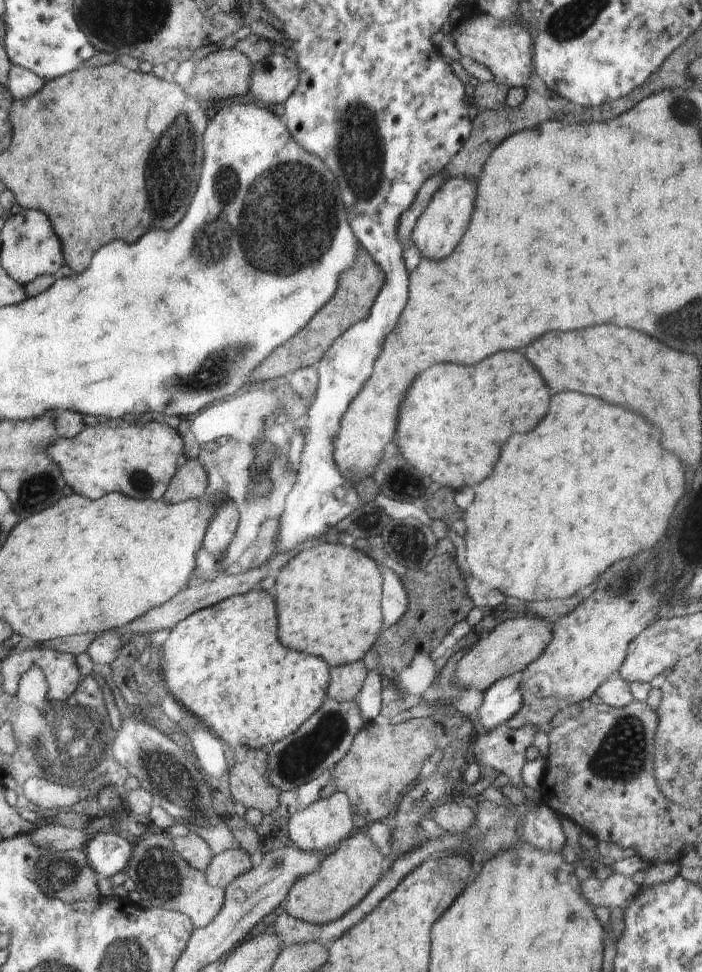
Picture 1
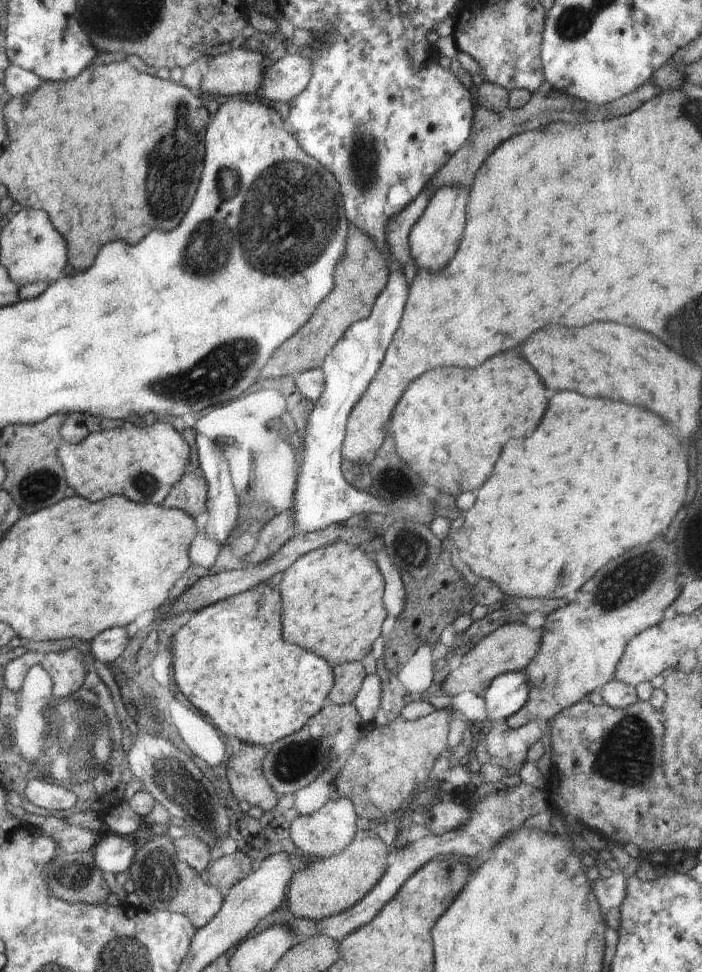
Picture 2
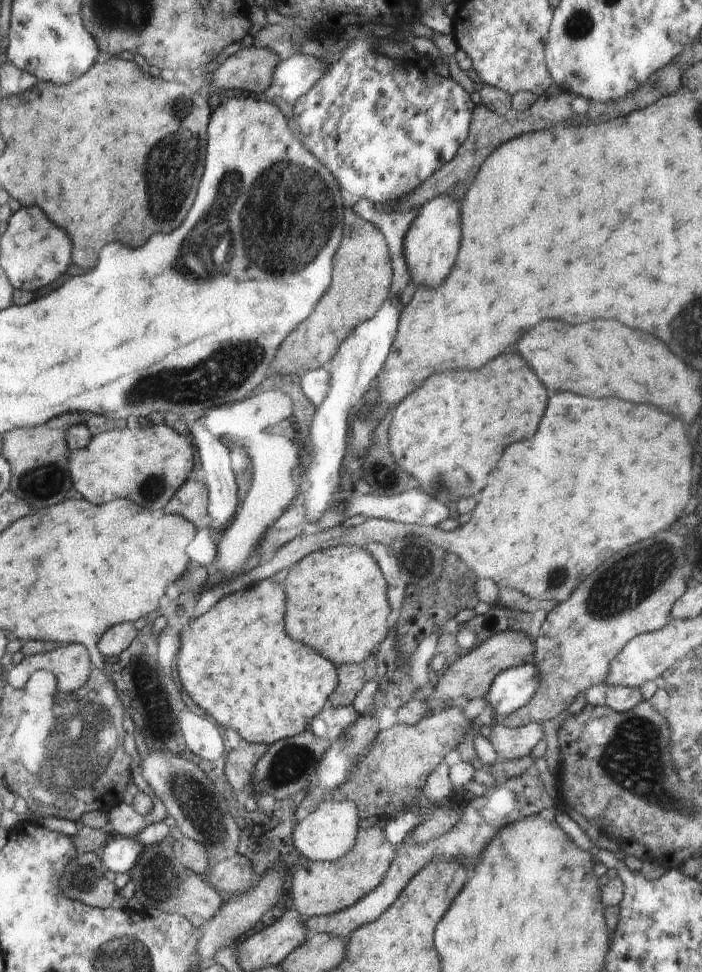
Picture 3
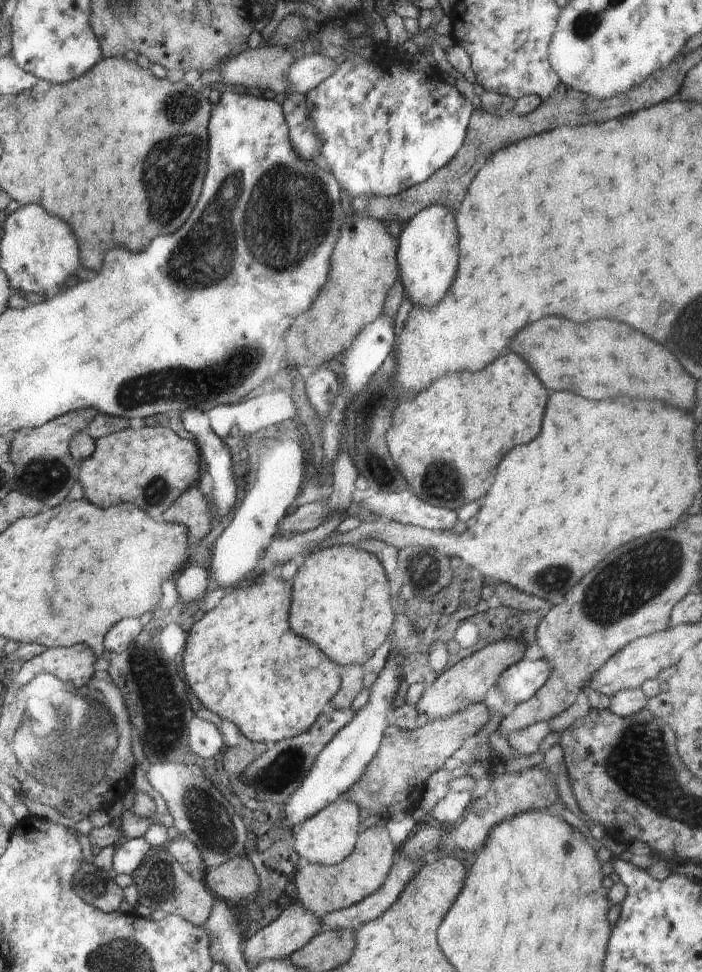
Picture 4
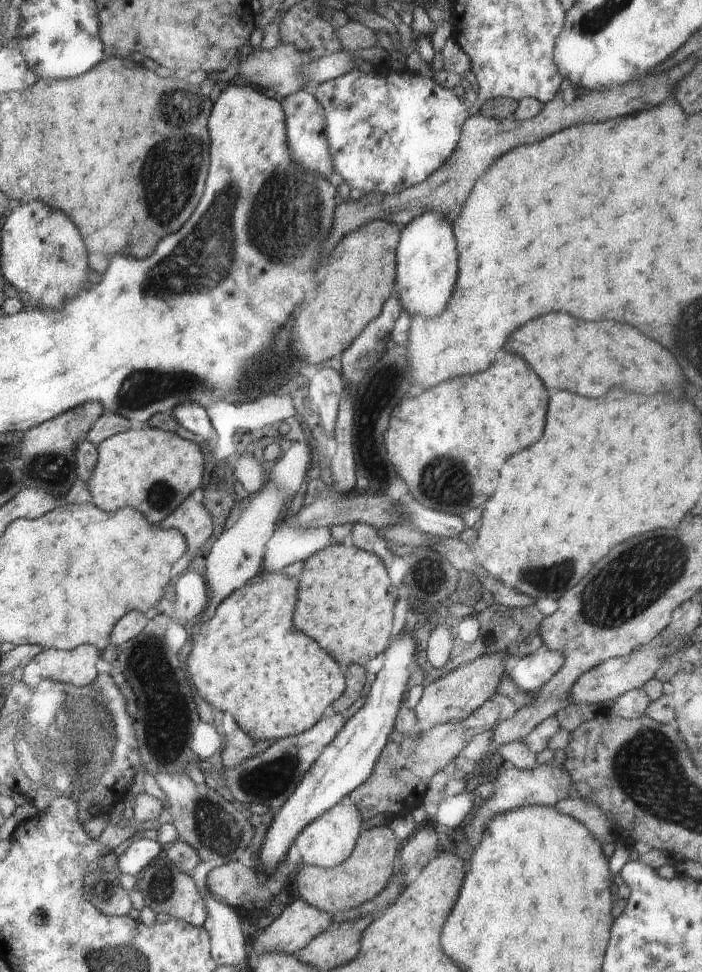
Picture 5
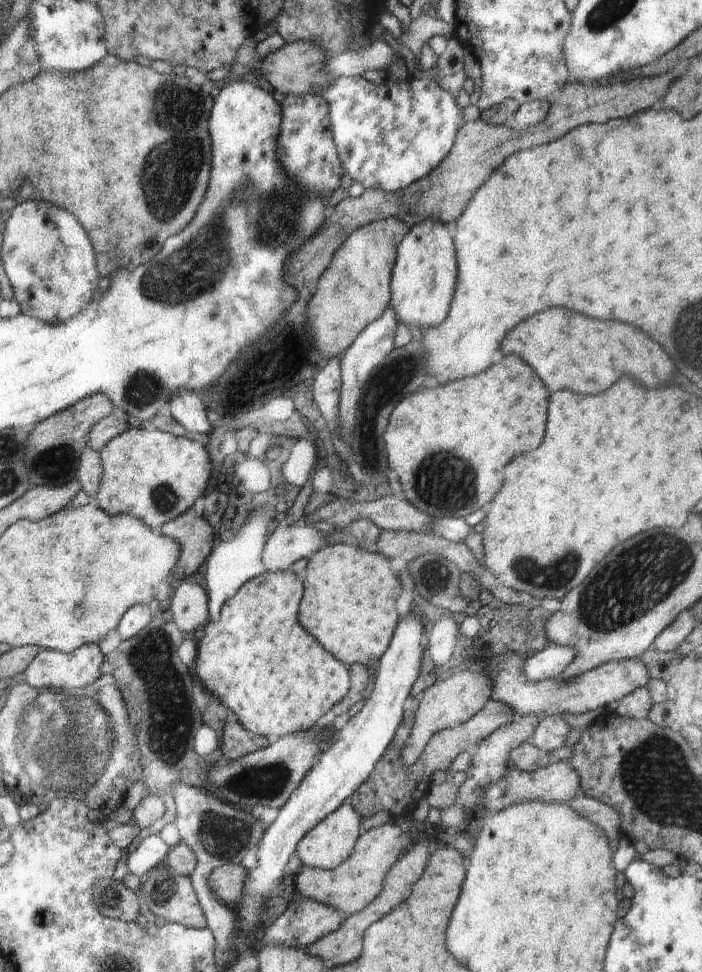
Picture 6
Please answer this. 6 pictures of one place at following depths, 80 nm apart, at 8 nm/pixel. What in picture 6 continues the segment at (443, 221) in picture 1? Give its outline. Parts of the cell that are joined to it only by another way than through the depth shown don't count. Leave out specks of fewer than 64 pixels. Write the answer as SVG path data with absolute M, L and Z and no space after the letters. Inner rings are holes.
M426 219L411 226L407 235L397 244L389 305L394 309L399 322L415 332L438 326L442 320L446 320L456 284L456 254L450 234L451 227L445 223Z

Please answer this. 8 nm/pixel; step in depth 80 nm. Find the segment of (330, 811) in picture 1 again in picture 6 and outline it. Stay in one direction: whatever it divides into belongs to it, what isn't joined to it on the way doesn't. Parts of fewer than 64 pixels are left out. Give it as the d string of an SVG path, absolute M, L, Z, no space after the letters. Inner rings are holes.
M342 803L334 812L323 818L298 843L298 858L302 860L302 864L321 869L335 869L339 864L342 864L352 854L360 836L361 817L354 807Z

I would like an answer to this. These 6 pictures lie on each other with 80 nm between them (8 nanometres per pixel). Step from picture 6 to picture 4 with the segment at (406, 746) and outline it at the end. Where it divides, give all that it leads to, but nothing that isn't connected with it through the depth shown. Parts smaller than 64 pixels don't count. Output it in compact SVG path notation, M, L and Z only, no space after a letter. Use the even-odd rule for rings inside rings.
M513 639L501 640L487 644L480 651L463 658L455 665L450 664L437 675L431 686L424 690L416 704L418 712L426 714L428 721L435 721L463 712L470 705L483 703L486 692L497 685L502 672L523 658L525 650L526 646L522 642L515 642Z

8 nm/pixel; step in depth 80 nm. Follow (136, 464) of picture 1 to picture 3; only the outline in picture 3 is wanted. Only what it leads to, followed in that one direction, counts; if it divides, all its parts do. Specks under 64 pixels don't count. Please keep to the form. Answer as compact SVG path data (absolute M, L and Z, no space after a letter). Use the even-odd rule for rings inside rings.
M165 424L139 427L131 430L122 427L120 430L112 429L92 436L91 443L86 449L70 451L69 471L74 478L74 488L86 498L94 500L94 504L104 504L114 498L126 498L134 500L136 504L142 504L142 508L150 508L152 512L162 510L170 503L176 490L186 484L186 478L194 466L194 450L188 444L188 440L180 434L176 434L171 427Z

